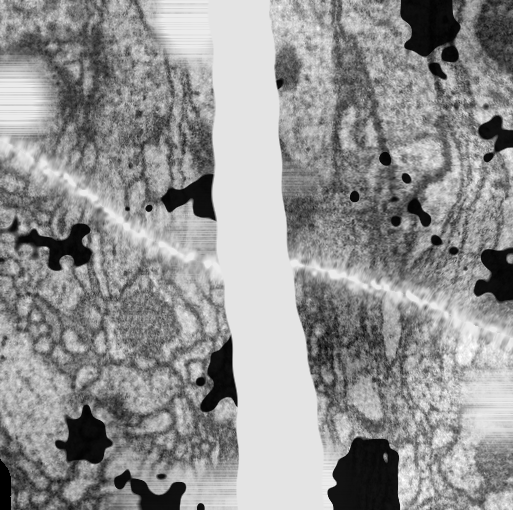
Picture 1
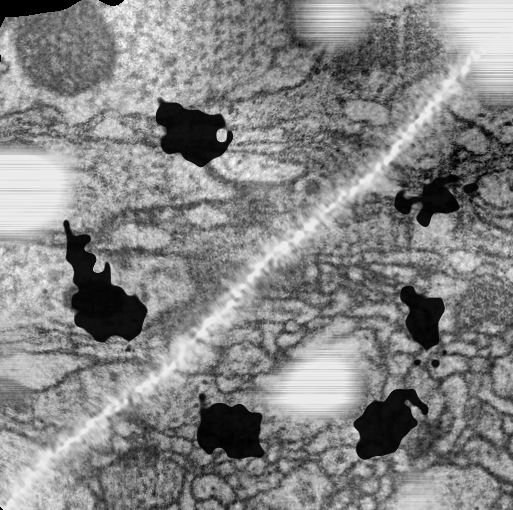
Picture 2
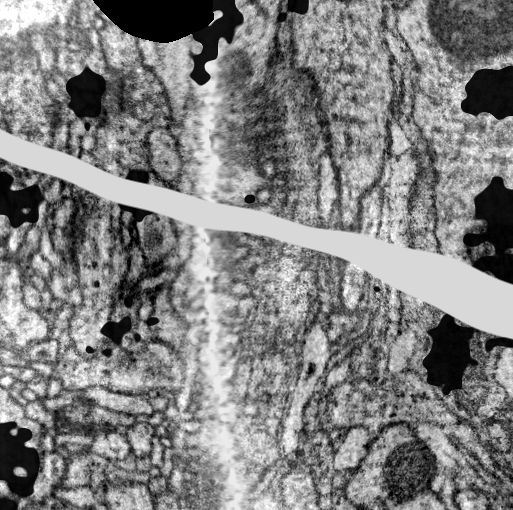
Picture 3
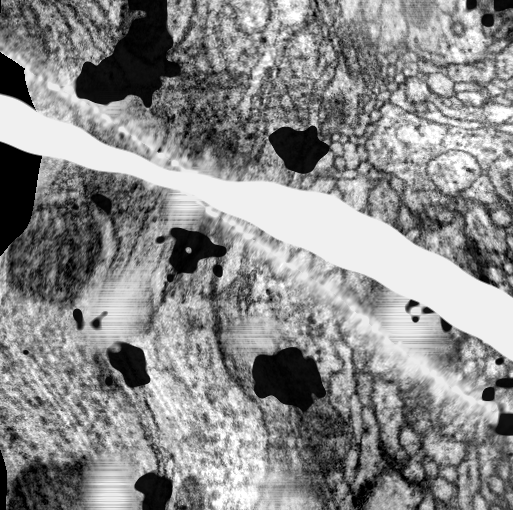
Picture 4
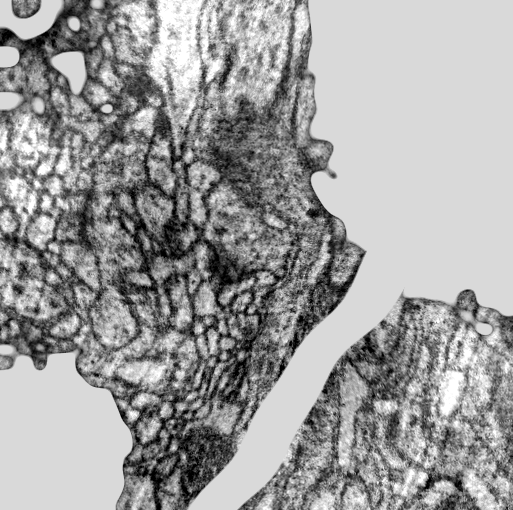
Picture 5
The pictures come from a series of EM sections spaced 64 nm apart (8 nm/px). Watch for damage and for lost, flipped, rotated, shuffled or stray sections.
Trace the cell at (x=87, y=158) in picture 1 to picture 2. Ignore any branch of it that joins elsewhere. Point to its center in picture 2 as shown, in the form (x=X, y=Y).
(x=190, y=431)

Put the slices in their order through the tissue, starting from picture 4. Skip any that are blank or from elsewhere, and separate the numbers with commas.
4, 5, 3, 2, 1

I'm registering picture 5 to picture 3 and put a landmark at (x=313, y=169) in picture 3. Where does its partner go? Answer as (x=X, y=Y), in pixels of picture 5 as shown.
(x=313, y=228)

